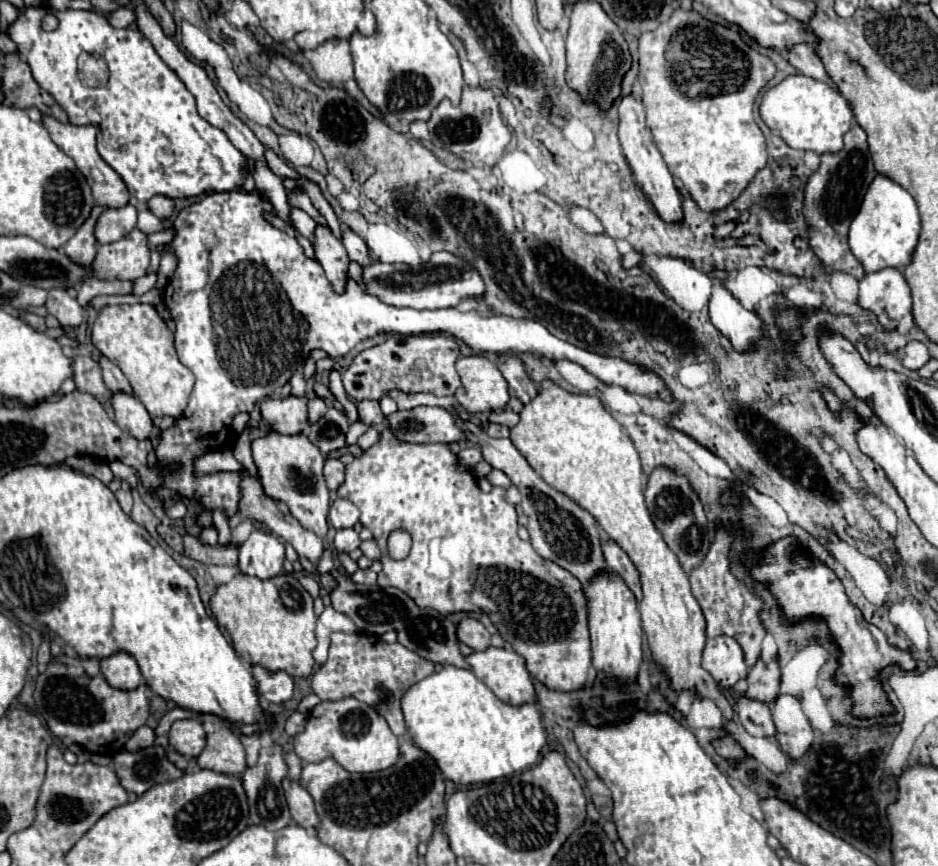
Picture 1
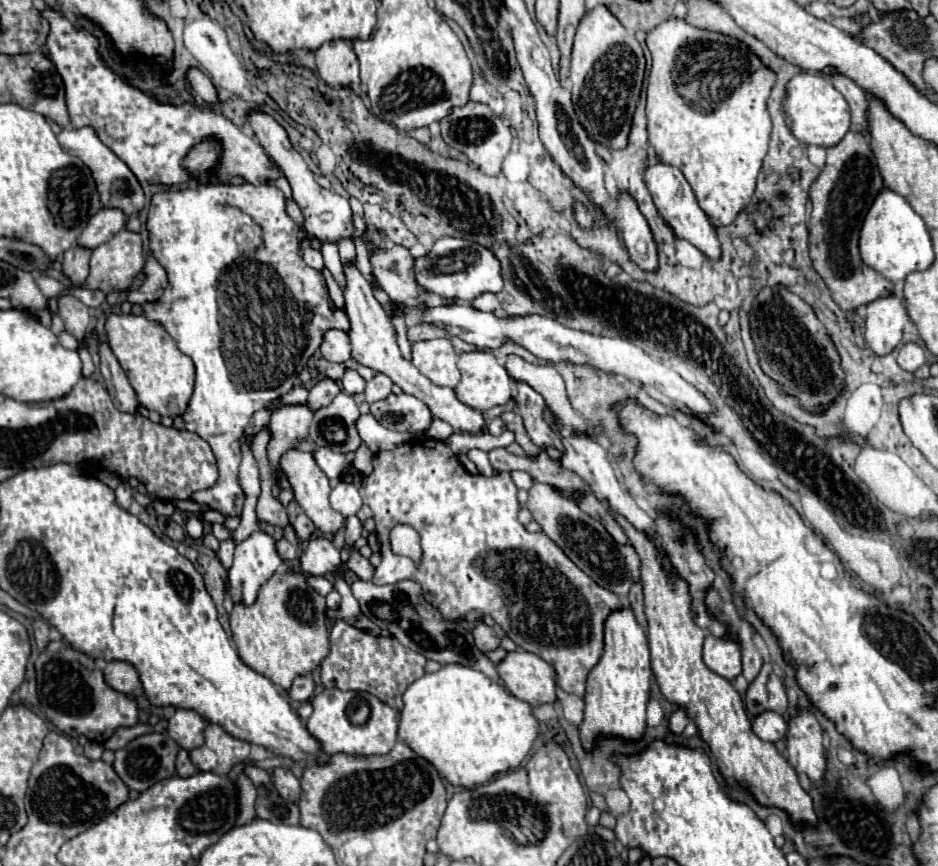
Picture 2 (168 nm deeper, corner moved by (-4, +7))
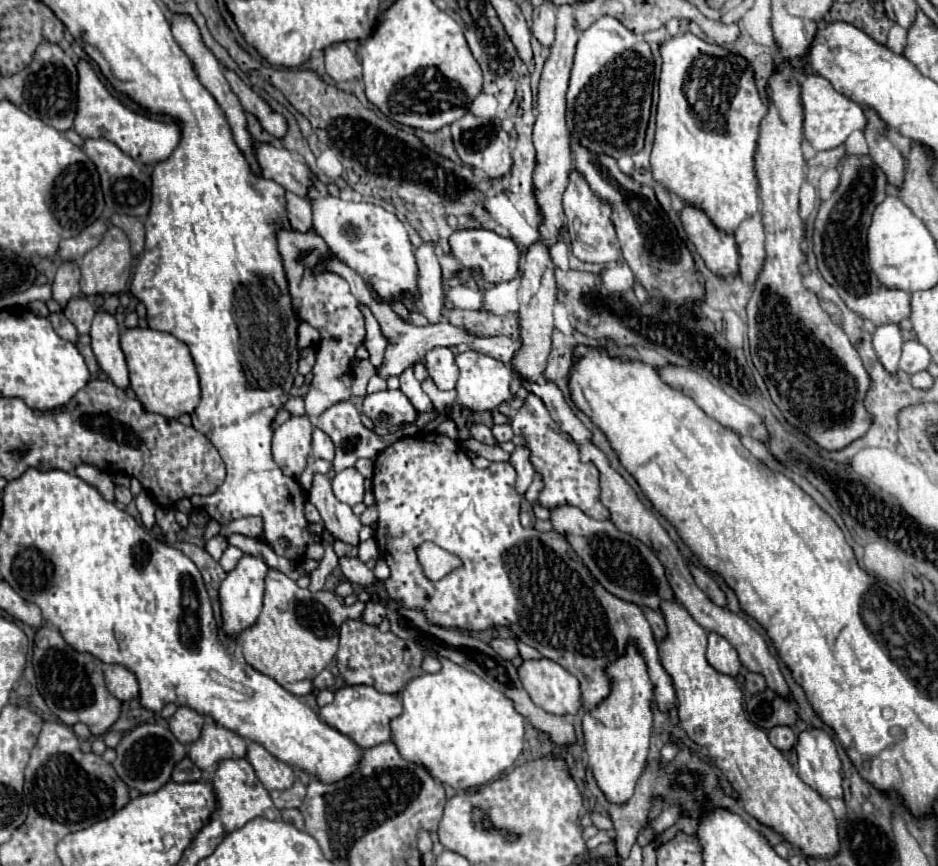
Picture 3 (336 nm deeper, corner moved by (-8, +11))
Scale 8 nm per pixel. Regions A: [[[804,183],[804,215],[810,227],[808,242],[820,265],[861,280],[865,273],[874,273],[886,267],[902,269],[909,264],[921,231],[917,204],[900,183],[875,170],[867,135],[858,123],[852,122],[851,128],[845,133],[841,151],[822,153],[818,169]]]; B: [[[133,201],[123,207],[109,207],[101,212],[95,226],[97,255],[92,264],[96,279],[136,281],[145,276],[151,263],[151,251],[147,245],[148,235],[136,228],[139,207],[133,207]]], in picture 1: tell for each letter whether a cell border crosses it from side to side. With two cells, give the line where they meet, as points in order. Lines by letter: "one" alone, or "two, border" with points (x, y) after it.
A: two, border (878, 173), (868, 184), (860, 207), (847, 231), (848, 247), (866, 272)
B: two, border (135, 228), (113, 242), (98, 244)

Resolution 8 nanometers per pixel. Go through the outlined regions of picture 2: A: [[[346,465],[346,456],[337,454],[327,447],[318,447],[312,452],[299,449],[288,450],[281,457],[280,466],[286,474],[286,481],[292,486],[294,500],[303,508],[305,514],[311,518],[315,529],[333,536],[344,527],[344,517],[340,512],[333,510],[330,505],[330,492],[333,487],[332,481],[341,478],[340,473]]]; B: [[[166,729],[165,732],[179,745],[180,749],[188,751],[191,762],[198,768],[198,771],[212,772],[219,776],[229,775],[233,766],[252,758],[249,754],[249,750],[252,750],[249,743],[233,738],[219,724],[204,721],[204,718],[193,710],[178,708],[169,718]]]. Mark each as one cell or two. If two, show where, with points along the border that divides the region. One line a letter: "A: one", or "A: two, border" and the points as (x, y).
A: two, border (313, 453), (312, 457), (316, 465), (332, 480)
B: two, border (207, 722), (203, 728), (203, 743), (188, 751)

